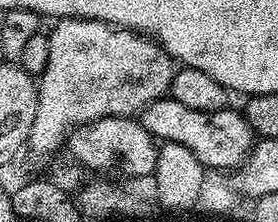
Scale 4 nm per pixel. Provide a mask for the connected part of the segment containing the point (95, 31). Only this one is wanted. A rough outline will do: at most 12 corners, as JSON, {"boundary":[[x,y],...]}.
{"boundary":[[58,19],[28,151],[136,117],[175,61],[102,20]]}

